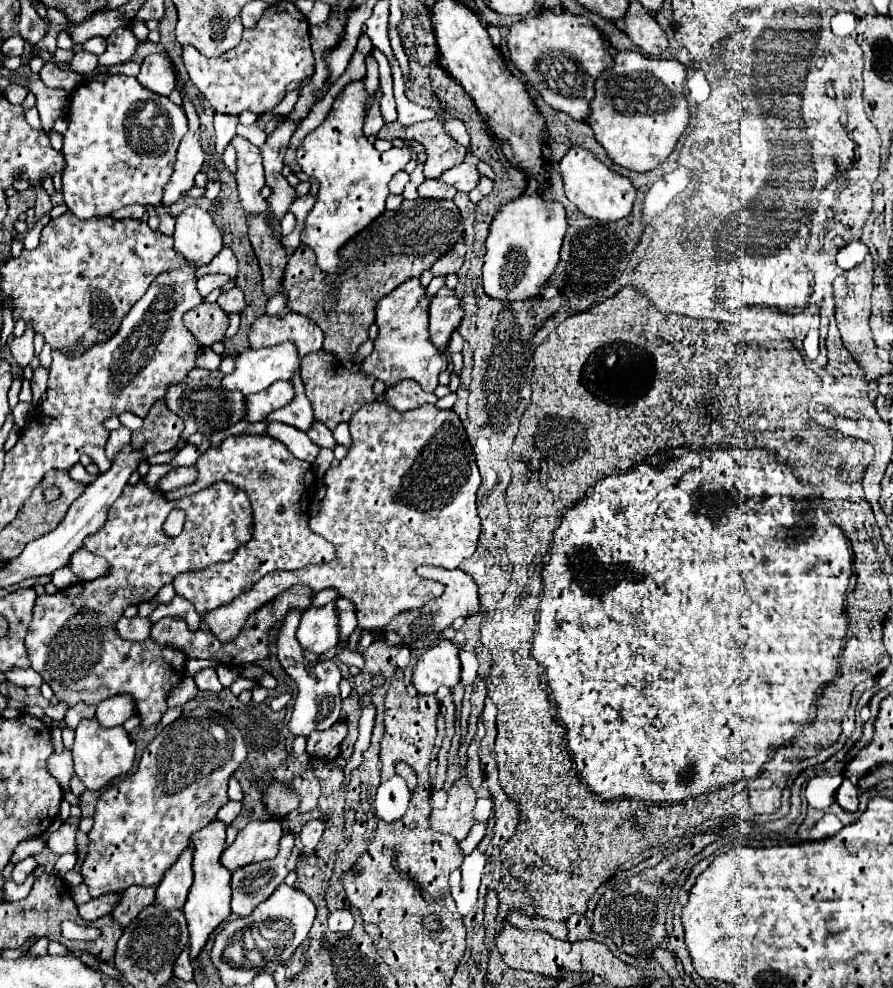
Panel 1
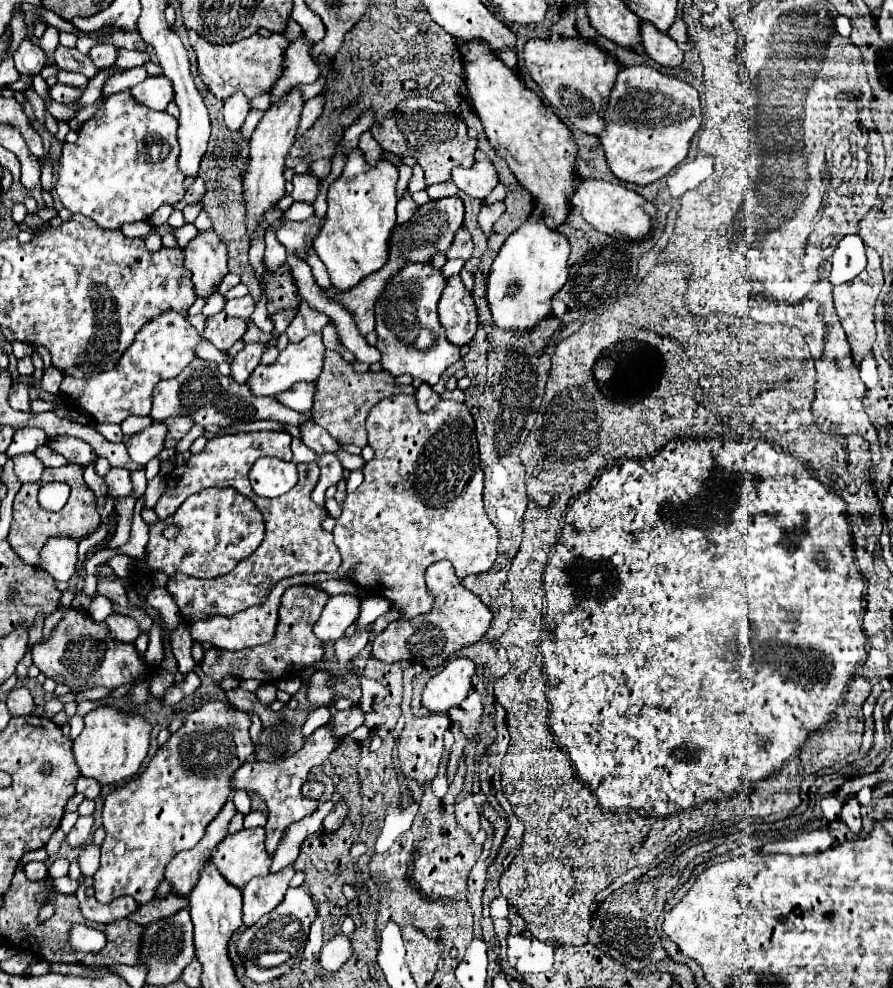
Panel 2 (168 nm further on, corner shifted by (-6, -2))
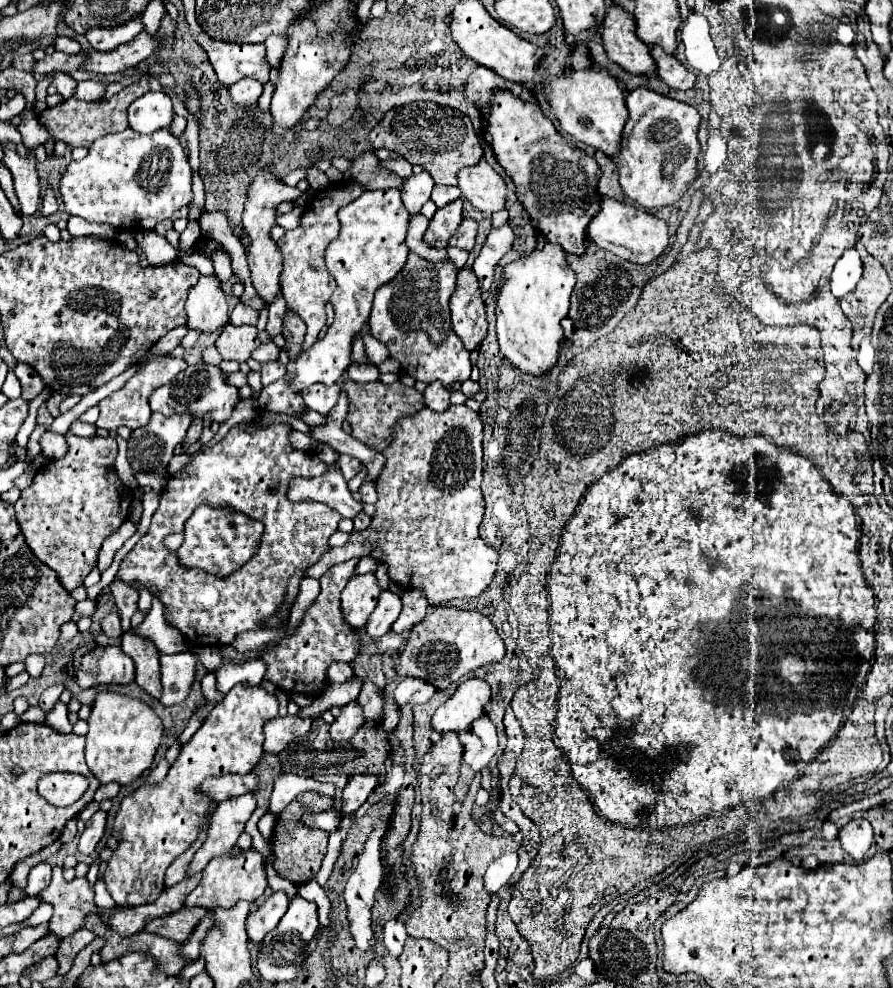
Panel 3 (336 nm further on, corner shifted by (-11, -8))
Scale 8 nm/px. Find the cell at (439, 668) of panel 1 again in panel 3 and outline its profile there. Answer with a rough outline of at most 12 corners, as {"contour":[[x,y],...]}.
{"contour":[[462,682],[432,716],[440,734],[466,732],[484,714],[490,688]]}

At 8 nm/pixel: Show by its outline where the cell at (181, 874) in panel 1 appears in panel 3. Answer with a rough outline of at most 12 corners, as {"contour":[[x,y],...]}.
{"contour":[[254,794],[218,802],[190,874],[230,852],[256,810]]}

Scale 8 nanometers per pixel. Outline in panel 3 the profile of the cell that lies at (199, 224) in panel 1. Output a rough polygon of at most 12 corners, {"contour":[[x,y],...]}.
{"contour":[[200,276],[186,302],[186,326],[212,334],[228,324],[216,276]]}

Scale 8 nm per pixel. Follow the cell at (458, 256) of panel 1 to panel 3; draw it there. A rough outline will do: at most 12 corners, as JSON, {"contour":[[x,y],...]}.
{"contour":[[464,218],[450,238],[450,246],[472,250],[476,240],[474,218]]}

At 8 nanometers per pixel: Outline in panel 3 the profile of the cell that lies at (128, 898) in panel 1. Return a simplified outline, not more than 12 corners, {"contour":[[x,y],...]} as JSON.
{"contour":[[182,908],[154,918],[144,930],[182,942],[206,908]]}

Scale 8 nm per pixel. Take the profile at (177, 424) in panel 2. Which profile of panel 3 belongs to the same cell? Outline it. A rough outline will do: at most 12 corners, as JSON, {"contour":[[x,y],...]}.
{"contour":[[200,418],[192,422],[188,434],[184,438],[184,444],[198,442],[202,434],[202,422]]}

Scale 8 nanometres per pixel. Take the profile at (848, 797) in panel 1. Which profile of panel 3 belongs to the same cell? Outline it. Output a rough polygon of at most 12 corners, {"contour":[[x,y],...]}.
{"contour":[[854,818],[838,832],[842,848],[860,862],[872,844],[872,826]]}

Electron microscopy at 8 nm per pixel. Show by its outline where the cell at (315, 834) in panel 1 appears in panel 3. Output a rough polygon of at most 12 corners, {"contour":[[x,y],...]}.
{"contour":[[352,776],[342,794],[342,814],[356,812],[380,778]]}

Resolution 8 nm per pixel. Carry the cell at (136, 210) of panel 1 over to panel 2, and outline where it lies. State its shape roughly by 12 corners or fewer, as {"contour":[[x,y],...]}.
{"contour":[[149,222],[123,224],[125,236],[145,238],[153,226]]}

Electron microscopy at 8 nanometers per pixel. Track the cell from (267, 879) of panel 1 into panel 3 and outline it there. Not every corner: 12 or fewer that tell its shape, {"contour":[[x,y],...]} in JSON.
{"contour":[[284,892],[272,894],[248,916],[246,930],[254,944],[276,928],[288,910]]}

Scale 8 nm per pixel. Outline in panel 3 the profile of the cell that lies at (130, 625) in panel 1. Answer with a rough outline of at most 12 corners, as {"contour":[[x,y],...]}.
{"contour":[[110,612],[106,618],[106,636],[120,638],[120,616]]}

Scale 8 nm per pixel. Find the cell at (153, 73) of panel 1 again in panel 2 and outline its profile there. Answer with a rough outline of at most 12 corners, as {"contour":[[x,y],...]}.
{"contour":[[149,76],[131,88],[137,102],[165,110],[173,100],[167,76]]}

